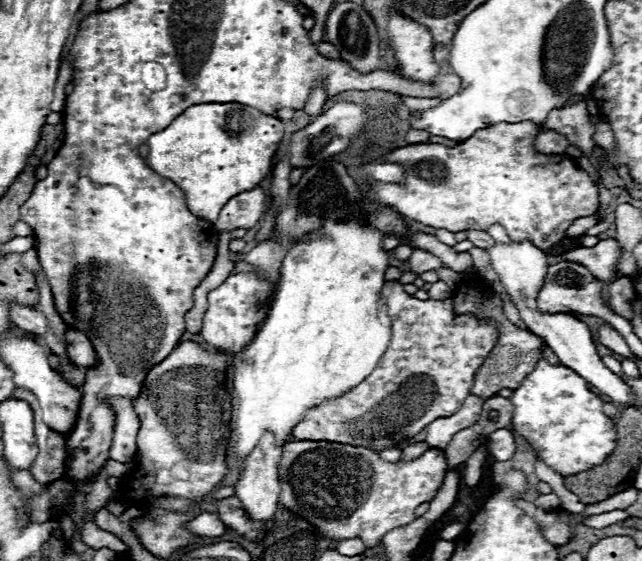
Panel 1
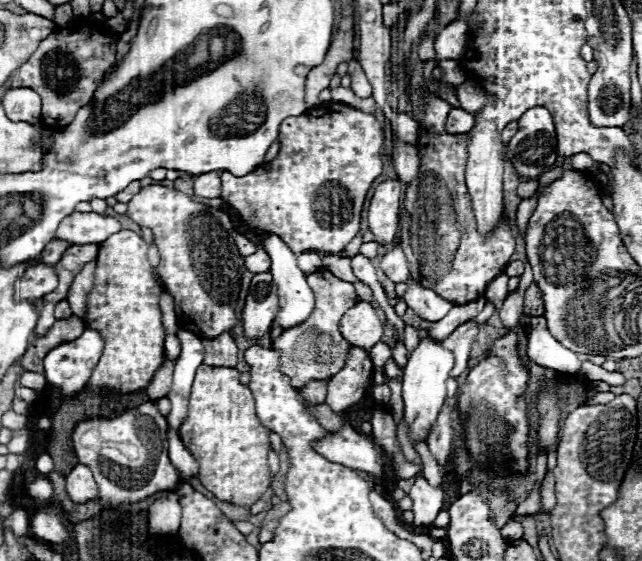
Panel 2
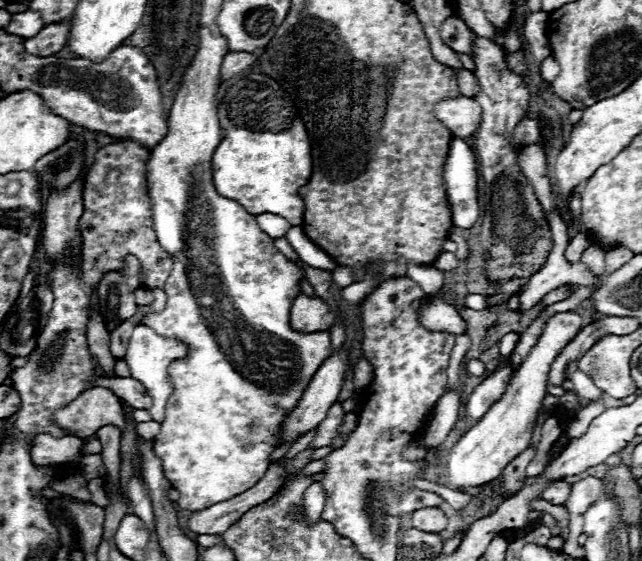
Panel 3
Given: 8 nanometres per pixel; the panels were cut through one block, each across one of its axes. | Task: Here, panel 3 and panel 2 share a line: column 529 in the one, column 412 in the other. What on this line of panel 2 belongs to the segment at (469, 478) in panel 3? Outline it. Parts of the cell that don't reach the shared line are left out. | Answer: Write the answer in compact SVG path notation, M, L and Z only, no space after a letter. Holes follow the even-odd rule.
M424 338L420 340L418 348L408 358L408 364L404 368L404 382L402 382L402 396L404 396L404 422L408 424L408 438L412 444L426 442L432 424L436 422L438 412L442 410L444 398L446 398L446 380L448 372L454 366L454 356L450 350L444 350L438 340Z

